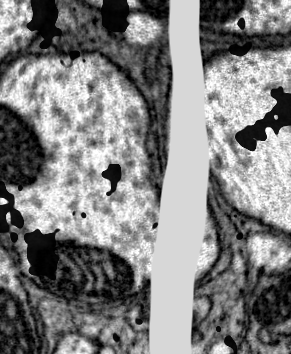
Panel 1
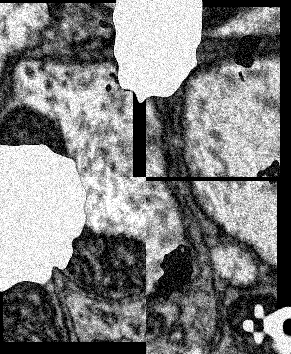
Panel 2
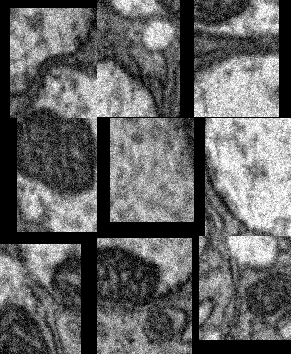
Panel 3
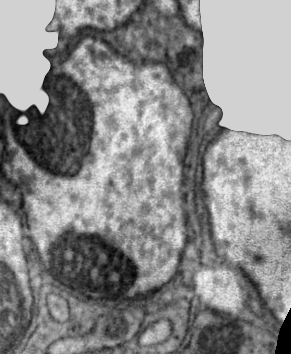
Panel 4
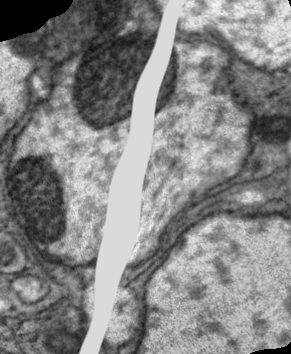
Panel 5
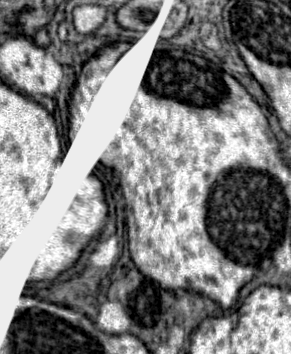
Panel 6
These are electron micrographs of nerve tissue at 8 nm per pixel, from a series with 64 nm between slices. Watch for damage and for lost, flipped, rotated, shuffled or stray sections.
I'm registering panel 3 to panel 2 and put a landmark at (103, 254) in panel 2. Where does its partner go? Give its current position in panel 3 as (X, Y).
(101, 266)

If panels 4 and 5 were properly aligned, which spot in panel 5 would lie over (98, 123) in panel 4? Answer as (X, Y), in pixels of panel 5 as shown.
(164, 106)

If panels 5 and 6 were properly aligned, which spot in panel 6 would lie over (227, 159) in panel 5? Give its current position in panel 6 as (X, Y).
(143, 253)

